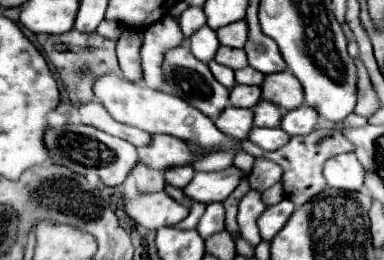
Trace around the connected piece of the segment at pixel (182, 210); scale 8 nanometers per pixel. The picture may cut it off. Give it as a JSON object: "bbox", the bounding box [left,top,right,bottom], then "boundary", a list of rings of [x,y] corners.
{"bbox":[123,191,189,229],"boundary":[[[165,191],[153,193],[135,193],[123,197],[123,209],[127,217],[145,229],[159,229],[179,223],[187,217],[189,209],[171,199]]]}

